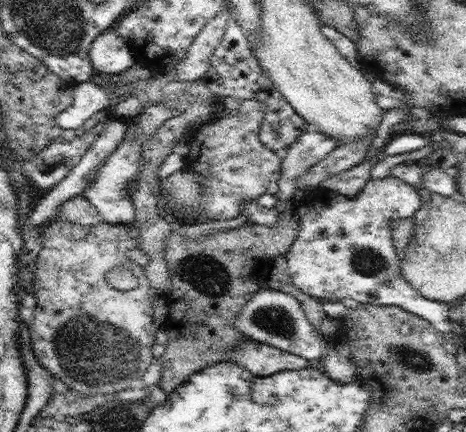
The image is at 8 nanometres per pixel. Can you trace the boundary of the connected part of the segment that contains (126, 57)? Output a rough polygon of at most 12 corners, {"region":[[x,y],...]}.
{"region":[[116,25],[89,49],[95,74],[120,74],[137,63]]}

